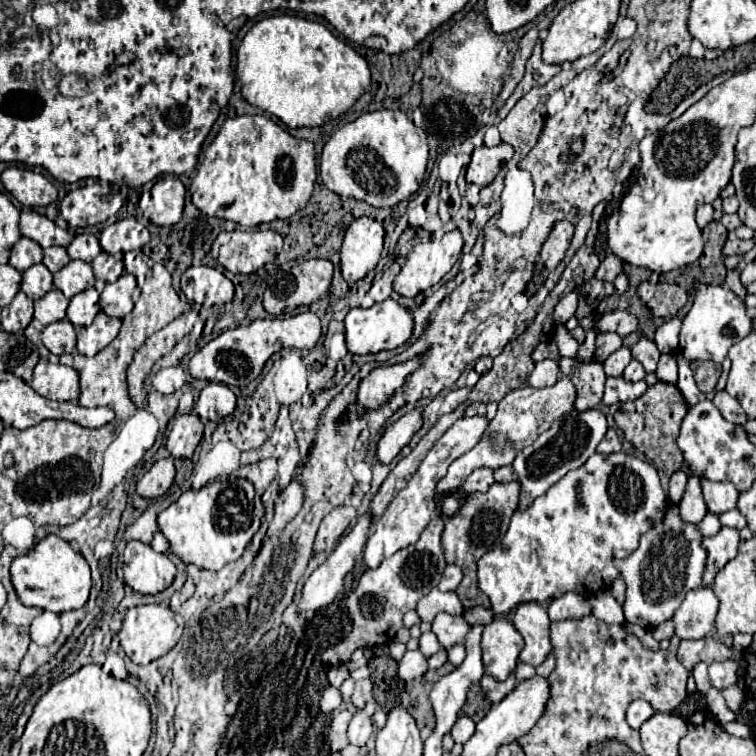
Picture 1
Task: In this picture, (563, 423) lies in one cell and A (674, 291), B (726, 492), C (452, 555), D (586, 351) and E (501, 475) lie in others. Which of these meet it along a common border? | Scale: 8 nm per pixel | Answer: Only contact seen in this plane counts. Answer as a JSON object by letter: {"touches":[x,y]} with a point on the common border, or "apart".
{"A":"apart","B":"apart","C":{"touches":[519,493]},"D":"apart","E":{"touches":[515,472]}}

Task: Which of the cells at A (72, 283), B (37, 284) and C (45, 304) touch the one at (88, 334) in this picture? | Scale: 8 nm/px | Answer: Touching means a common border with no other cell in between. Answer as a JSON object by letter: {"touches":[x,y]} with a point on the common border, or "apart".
{"A":"apart","B":"apart","C":"apart"}

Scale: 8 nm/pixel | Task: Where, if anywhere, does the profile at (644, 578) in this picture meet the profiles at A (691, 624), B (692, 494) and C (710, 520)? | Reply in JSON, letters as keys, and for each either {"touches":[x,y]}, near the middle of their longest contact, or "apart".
{"A":{"touches":[684,598]},"B":{"touches":[684,519]},"C":{"touches":[701,531]}}

